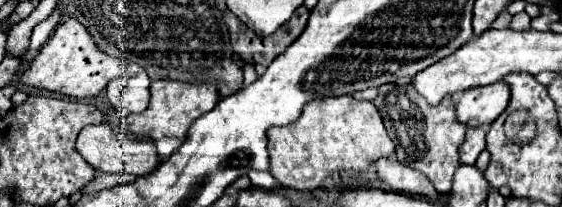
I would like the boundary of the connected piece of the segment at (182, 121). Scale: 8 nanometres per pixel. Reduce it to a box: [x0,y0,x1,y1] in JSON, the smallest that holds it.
[125,80,219,158]

